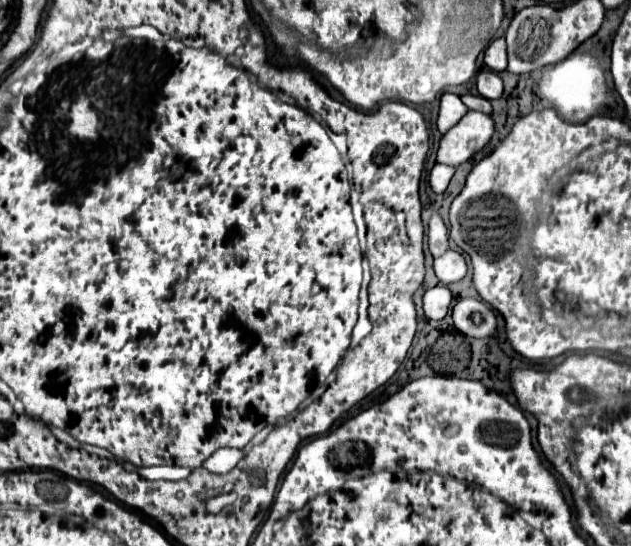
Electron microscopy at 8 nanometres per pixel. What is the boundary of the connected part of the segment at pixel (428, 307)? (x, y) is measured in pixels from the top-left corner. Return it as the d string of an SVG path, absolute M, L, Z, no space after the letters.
M436 285L424 293L424 313L428 319L442 321L454 303L454 295L446 285Z

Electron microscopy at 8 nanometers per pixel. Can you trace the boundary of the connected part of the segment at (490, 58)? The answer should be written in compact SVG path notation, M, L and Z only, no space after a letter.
M504 37L492 41L492 45L484 53L484 63L494 71L504 71L508 67L508 51Z

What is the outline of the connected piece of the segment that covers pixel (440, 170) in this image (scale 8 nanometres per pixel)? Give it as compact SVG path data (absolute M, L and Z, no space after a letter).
M434 165L434 169L430 171L430 177L428 177L432 191L434 193L446 193L454 173L456 173L456 169L452 165Z

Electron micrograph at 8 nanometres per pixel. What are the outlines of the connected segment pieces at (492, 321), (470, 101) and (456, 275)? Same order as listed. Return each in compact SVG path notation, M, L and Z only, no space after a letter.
M462 299L452 309L454 327L474 339L490 339L498 333L494 309L478 299Z
M462 95L462 101L466 103L466 107L470 107L472 111L482 111L482 113L492 113L492 105L488 99L480 97L480 95Z
M446 251L442 257L434 261L434 271L436 271L436 277L448 285L448 283L464 279L468 273L468 265L462 253Z

